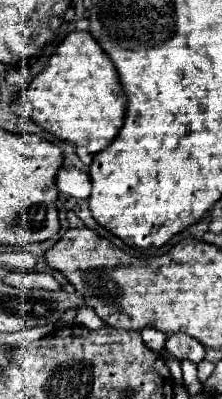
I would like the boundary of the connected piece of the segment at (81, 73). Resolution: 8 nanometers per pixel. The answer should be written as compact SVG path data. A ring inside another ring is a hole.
M71 32L55 48L45 70L29 80L23 100L31 102L31 120L49 134L87 148L91 154L107 148L123 126L125 94L113 62L89 32Z

